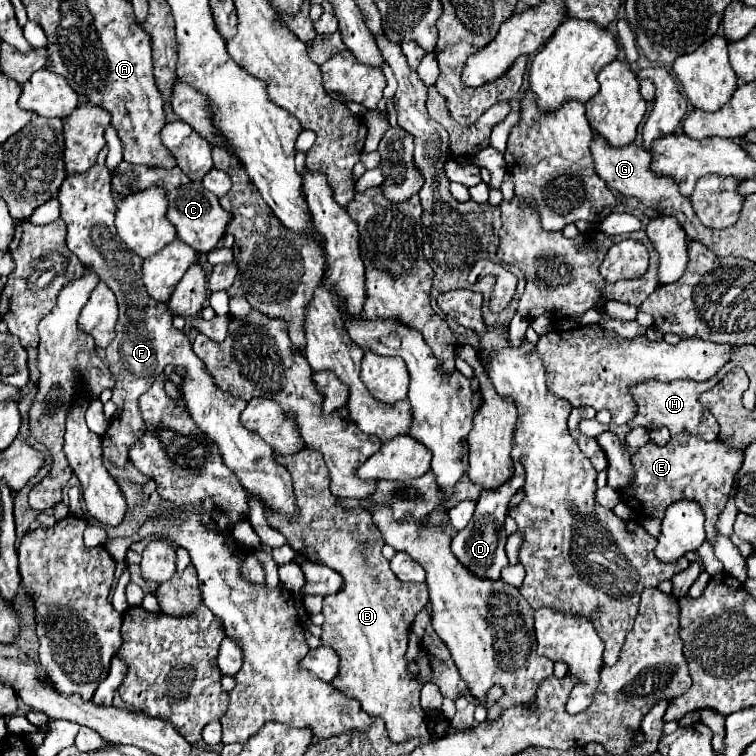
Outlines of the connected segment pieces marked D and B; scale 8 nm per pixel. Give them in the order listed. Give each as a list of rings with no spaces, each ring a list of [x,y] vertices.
[[[515,464],[515,474],[511,480],[507,480],[503,486],[495,488],[495,490],[483,490],[477,506],[475,506],[475,514],[473,520],[467,524],[467,528],[459,530],[453,536],[451,542],[451,550],[457,556],[457,560],[467,566],[471,572],[475,572],[481,578],[489,578],[489,580],[497,580],[501,576],[503,566],[507,566],[507,554],[505,554],[505,542],[507,542],[507,534],[505,534],[505,514],[509,508],[511,498],[523,490],[525,486],[525,470],[521,464]]]
[[[303,448],[301,452],[289,454],[289,456],[275,454],[275,460],[281,462],[281,466],[285,466],[293,478],[293,490],[295,490],[295,500],[299,506],[299,518],[295,518],[295,522],[287,522],[287,518],[279,518],[279,514],[267,514],[269,526],[279,530],[287,538],[289,546],[295,548],[295,552],[305,554],[313,562],[333,568],[343,578],[343,588],[335,596],[323,598],[325,624],[323,624],[321,642],[323,642],[323,646],[331,646],[337,652],[337,656],[341,658],[341,670],[331,684],[335,688],[339,688],[343,694],[357,698],[361,702],[361,708],[369,716],[383,718],[389,738],[393,742],[403,742],[413,736],[421,736],[427,742],[429,740],[429,736],[427,736],[429,720],[427,720],[427,714],[423,712],[423,708],[419,706],[421,684],[409,674],[407,660],[405,660],[407,628],[413,622],[415,614],[429,602],[427,584],[401,582],[393,574],[393,570],[389,568],[389,560],[381,554],[385,540],[383,540],[379,528],[373,524],[371,514],[363,508],[343,510],[343,506],[339,506],[337,496],[333,496],[329,490],[329,474],[327,474],[325,462],[319,452],[315,452],[311,448]]]

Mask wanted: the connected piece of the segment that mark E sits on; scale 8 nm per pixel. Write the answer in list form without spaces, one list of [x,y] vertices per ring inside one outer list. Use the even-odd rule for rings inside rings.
[[[677,434],[673,436],[665,446],[657,446],[653,442],[647,442],[641,446],[631,462],[635,470],[635,482],[631,488],[621,490],[621,500],[637,514],[647,518],[663,518],[669,504],[677,500],[693,500],[697,502],[705,516],[707,516],[707,542],[711,542],[715,550],[715,558],[723,562],[725,572],[739,582],[747,580],[747,564],[741,558],[737,546],[719,534],[715,534],[715,522],[719,514],[723,512],[723,506],[727,504],[727,498],[735,484],[735,474],[739,472],[739,466],[743,464],[745,448],[735,448],[731,440],[703,440],[695,438],[693,434]]]

